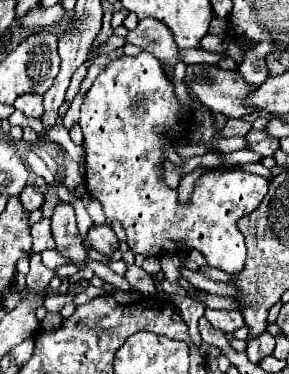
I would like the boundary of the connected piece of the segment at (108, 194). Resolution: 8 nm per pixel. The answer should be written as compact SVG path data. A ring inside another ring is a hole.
M141 52L139 56L121 56L111 60L105 70L95 78L93 86L85 94L79 126L83 130L85 148L85 184L93 198L103 206L107 222L119 220L127 232L127 244L133 254L143 254L147 258L161 254L177 254L187 250L199 250L209 266L215 266L229 274L239 274L245 262L245 238L237 230L237 220L251 214L267 194L269 180L245 170L217 170L209 168L193 188L189 202L177 200L177 190L163 182L161 170L165 162L163 146L169 142L179 142L189 133L189 123L179 119L183 106L173 92L171 80L165 76L161 62L151 52Z

